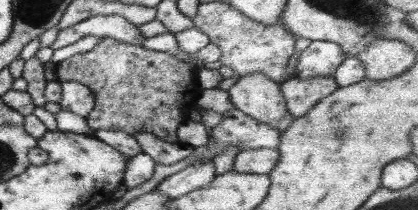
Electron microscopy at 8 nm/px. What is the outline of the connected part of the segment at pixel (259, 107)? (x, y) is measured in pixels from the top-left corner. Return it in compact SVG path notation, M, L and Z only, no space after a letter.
M260 72L239 76L228 93L234 108L280 133L296 119L287 110L280 85Z

